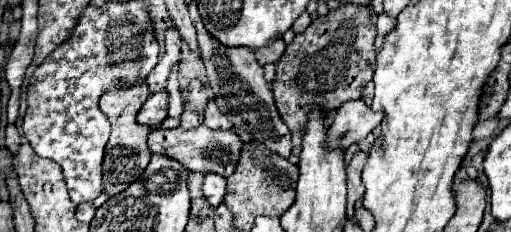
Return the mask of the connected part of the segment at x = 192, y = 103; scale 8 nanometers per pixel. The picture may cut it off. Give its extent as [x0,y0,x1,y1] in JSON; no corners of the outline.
[185,79,209,113]

